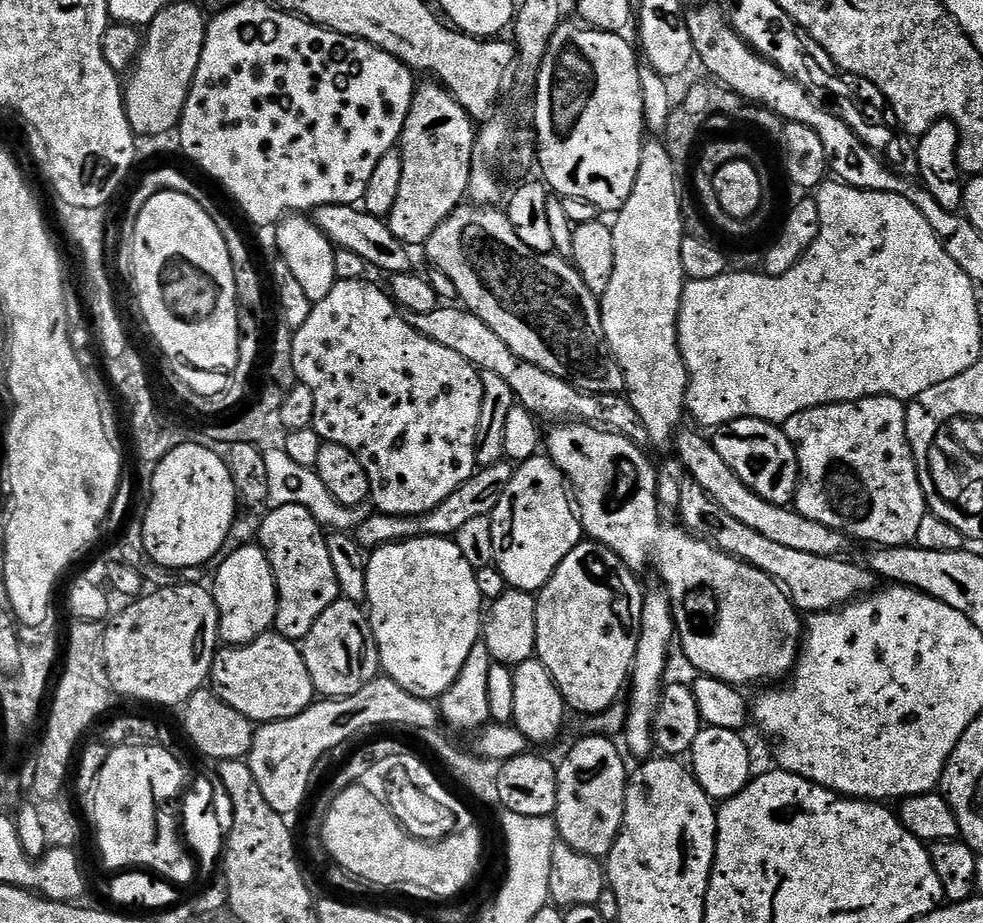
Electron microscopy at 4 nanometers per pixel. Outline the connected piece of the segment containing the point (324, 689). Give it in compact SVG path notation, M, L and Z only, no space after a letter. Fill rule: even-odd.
M343 598L334 601L322 618L310 626L310 634L300 644L300 653L310 670L317 693L324 698L358 694L381 671L379 648L371 630L369 613L359 604Z

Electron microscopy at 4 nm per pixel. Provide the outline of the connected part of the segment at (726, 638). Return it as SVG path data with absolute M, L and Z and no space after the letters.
M560 422L549 428L552 429L546 432L546 455L564 475L585 537L614 550L614 554L618 554L618 558L637 574L643 573L643 568L651 564L656 567L659 583L667 589L672 603L678 646L680 642L685 658L697 668L695 671L701 676L718 678L737 686L768 686L783 681L796 667L802 651L802 616L784 589L762 574L762 570L719 552L705 540L691 535L687 528L664 523L659 517L656 497L658 468L648 461L641 445L595 424Z

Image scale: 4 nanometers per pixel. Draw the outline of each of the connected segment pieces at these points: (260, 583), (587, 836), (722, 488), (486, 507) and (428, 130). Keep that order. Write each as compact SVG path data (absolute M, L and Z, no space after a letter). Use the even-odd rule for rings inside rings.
M248 543L231 554L214 573L216 588L211 589L220 615L220 638L225 645L239 646L254 642L276 623L278 590L274 570L259 543Z
M587 734L564 756L564 761L559 761L556 769L558 778L558 802L554 819L559 839L563 843L574 846L587 856L607 858L614 842L620 833L620 827L624 821L624 807L626 806L626 794L628 793L628 777L630 768L624 765L626 756L618 747L616 749L615 739L604 734Z
M684 430L675 437L675 459L690 477L691 483L702 486L702 490L706 490L709 498L718 502L718 506L722 506L722 510L726 510L730 518L738 518L738 522L750 526L750 530L758 530L758 534L762 534L762 538L770 538L770 542L779 542L790 550L803 550L805 554L840 556L843 548L850 544L849 537L843 532L830 526L822 526L822 522L810 522L810 518L802 518L802 514L798 514L791 507L771 504L754 494L754 490L746 486L746 482L742 482L742 478L738 478L738 474L730 470L730 466L726 466L722 454L714 450L711 439L703 431L695 431Z
M508 462L480 468L476 475L471 476L462 486L458 486L458 490L454 490L454 494L450 494L450 498L446 498L446 502L442 502L437 508L421 516L365 515L355 529L355 540L362 549L373 550L380 548L383 544L393 544L396 541L409 540L412 537L455 537L456 532L462 530L462 526L466 526L466 522L472 521L473 518L491 516L494 506L498 506L498 498L502 498L506 486L510 482L513 471L513 465Z
M439 82L421 83L412 95L412 105L406 114L406 126L400 135L398 151L402 158L402 186L398 186L398 198L394 210L386 217L388 229L405 246L412 244L427 245L428 240L450 218L450 214L465 203L468 195L468 183L472 173L472 156L476 152L476 134L474 121L452 96L451 92Z

